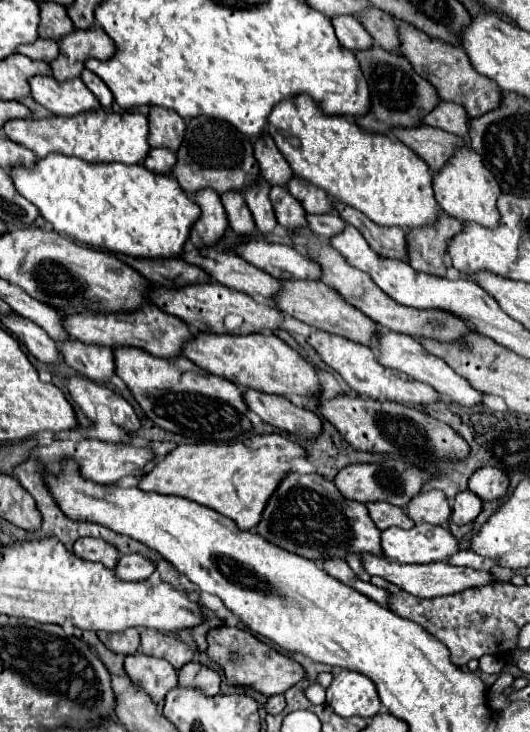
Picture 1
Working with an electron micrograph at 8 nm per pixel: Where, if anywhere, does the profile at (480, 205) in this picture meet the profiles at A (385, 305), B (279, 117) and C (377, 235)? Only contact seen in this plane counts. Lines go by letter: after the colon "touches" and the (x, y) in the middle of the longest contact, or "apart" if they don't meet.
A: apart
B: touches (434, 194)
C: apart

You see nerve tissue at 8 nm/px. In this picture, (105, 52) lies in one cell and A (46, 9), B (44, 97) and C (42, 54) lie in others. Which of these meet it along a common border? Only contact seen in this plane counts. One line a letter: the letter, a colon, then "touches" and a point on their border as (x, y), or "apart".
A: touches (67, 34)
B: touches (64, 80)
C: touches (58, 54)

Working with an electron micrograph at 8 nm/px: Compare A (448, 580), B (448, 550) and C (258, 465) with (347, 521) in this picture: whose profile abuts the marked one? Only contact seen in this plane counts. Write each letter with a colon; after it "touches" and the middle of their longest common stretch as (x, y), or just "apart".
A: touches (372, 554)
B: touches (381, 547)
C: touches (270, 496)

